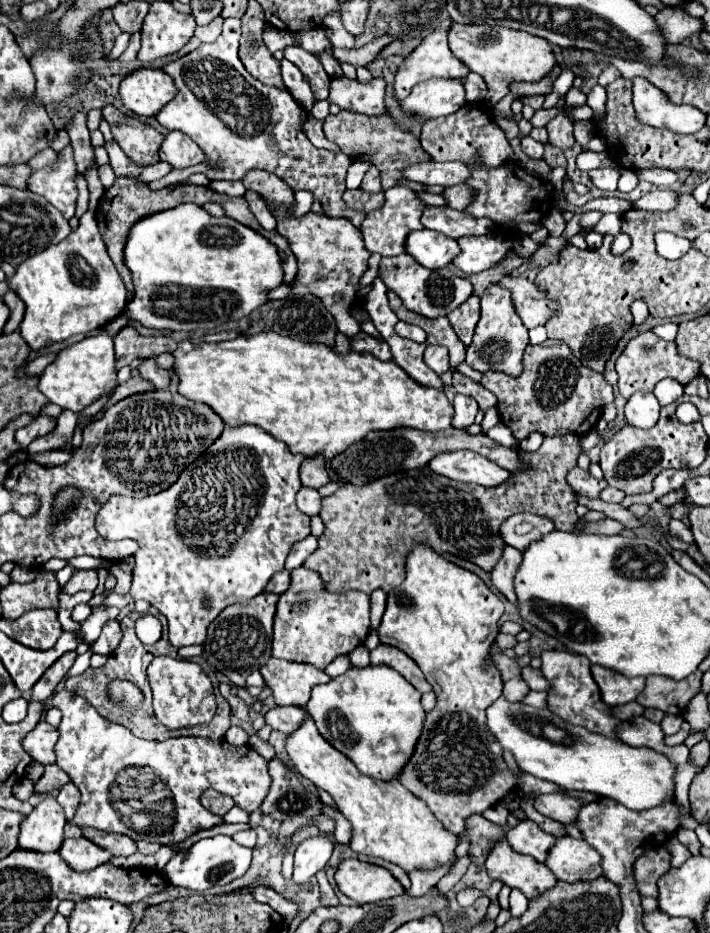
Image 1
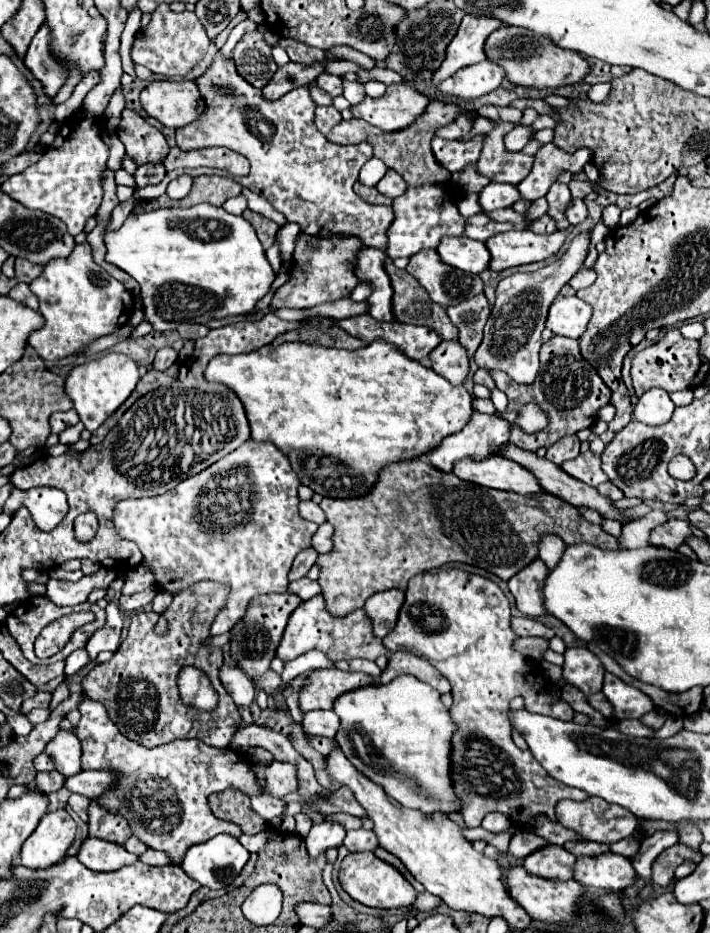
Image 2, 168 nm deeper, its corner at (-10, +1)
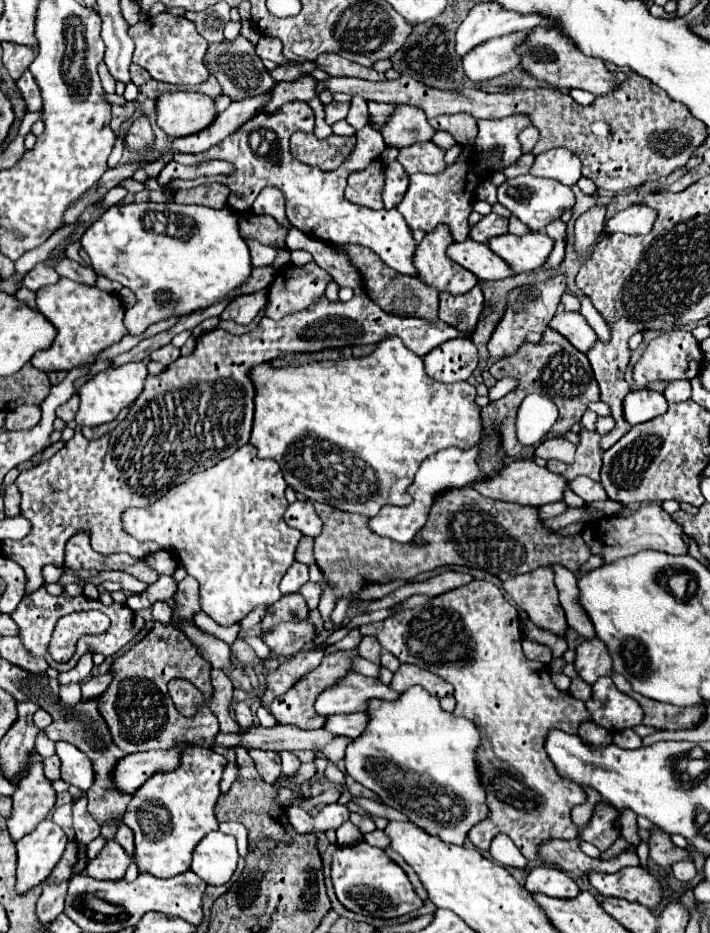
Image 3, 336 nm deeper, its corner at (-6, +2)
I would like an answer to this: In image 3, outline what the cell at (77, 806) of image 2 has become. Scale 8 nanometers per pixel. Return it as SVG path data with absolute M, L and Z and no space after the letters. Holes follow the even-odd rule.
M78 798L72 804L72 814L74 814L74 830L76 830L76 840L82 844L88 844L100 834L100 826L94 822L94 818L86 810L86 798Z

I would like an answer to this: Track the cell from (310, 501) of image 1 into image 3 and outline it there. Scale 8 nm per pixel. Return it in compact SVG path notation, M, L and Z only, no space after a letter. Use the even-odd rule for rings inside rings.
M294 502L288 506L284 520L288 526L300 530L304 536L318 536L322 530L322 520L318 518L312 502Z

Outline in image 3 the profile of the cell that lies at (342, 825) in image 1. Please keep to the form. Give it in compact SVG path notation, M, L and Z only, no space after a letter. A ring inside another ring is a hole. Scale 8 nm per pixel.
M348 820L348 822L344 822L338 830L336 830L336 844L338 846L354 846L354 844L358 844L358 842L362 842L362 834L360 834L360 830Z

